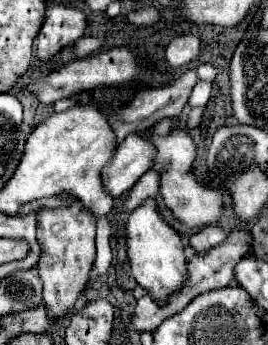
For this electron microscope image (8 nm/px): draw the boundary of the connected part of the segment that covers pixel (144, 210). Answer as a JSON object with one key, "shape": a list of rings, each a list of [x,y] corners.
{"shape":[[[146,198],[138,208],[128,212],[128,218],[122,224],[126,256],[132,266],[136,282],[146,288],[154,300],[164,304],[168,296],[184,284],[186,278],[186,256],[182,246],[182,236],[176,232],[160,214],[154,198]]]}

